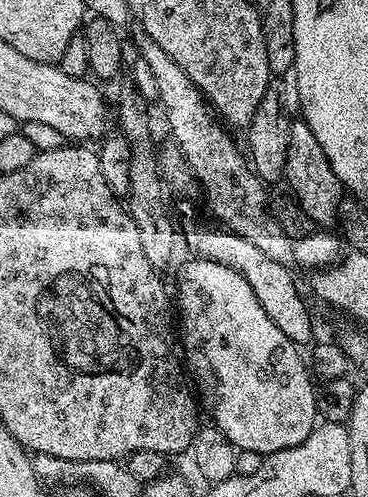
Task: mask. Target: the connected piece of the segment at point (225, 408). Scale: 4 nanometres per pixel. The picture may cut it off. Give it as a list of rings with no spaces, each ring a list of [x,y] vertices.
[[[195,257],[185,260],[183,266],[179,268],[175,276],[176,289],[178,291],[178,305],[176,304],[176,311],[178,314],[178,335],[182,337],[180,340],[180,347],[183,358],[186,360],[187,368],[196,379],[196,389],[212,417],[211,422],[219,428],[220,432],[227,437],[228,440],[241,451],[258,452],[263,456],[280,452],[282,449],[293,448],[294,445],[301,444],[313,431],[318,422],[316,414],[316,387],[312,385],[311,372],[309,371],[307,362],[304,361],[299,353],[301,351],[297,344],[294,344],[278,325],[266,314],[266,309],[258,302],[258,297],[254,294],[254,289],[250,288],[246,279],[240,273],[233,269],[233,267],[222,265],[220,262],[210,261],[209,259],[198,259]]]

